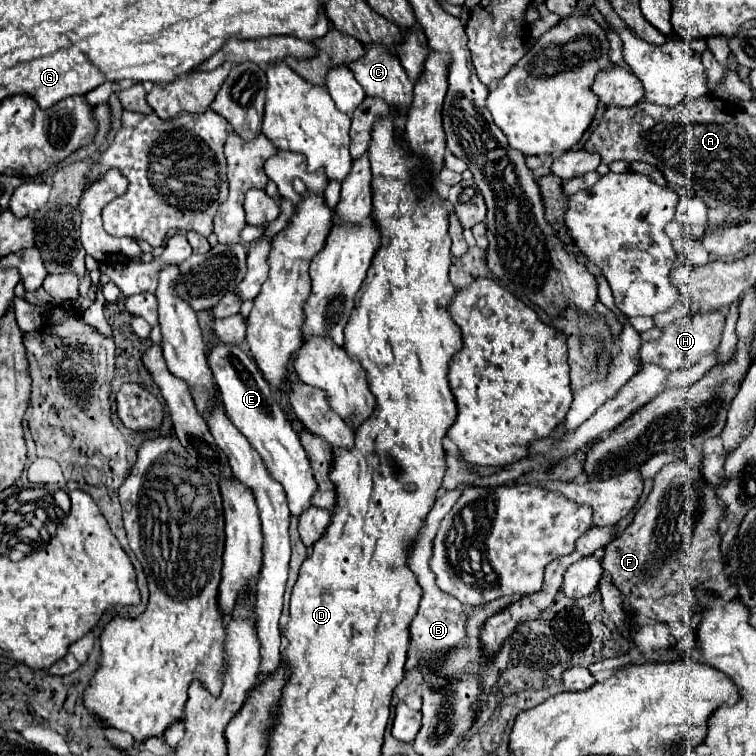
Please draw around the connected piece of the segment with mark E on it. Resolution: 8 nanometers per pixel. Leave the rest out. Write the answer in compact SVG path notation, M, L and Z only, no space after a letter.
M218 344L216 348L212 348L208 360L210 360L210 370L214 372L214 380L222 392L222 406L226 416L246 436L250 446L260 454L268 474L282 484L290 514L298 518L312 506L310 500L316 494L318 484L312 476L312 468L300 444L300 438L294 434L290 420L286 418L278 400L274 398L270 384L266 384L256 362L238 346Z

